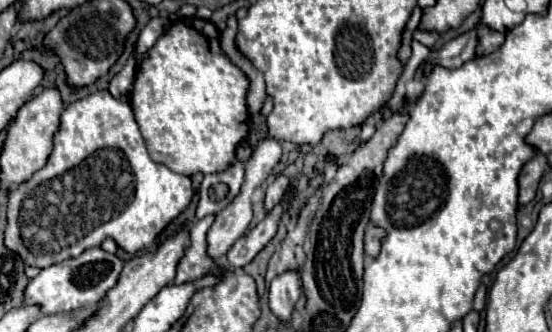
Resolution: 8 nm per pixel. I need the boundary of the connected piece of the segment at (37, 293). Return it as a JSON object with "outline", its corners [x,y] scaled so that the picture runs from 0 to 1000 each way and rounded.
{"outline":[[[183,744],[158,750],[143,774],[100,792],[78,810],[63,840],[56,840],[45,877],[45,913],[71,913],[82,949],[136,937],[150,919],[176,919],[179,907],[187,907],[194,877],[208,864],[219,810],[223,786],[208,762],[194,762]]]}

